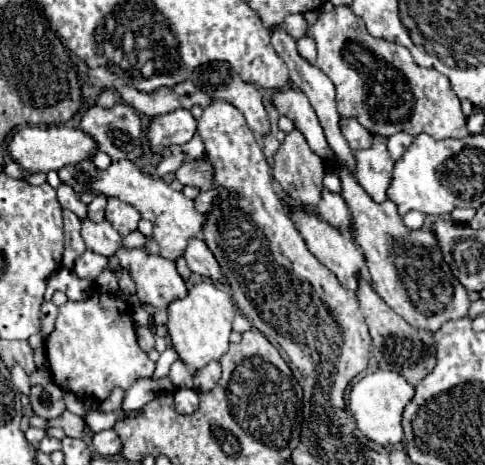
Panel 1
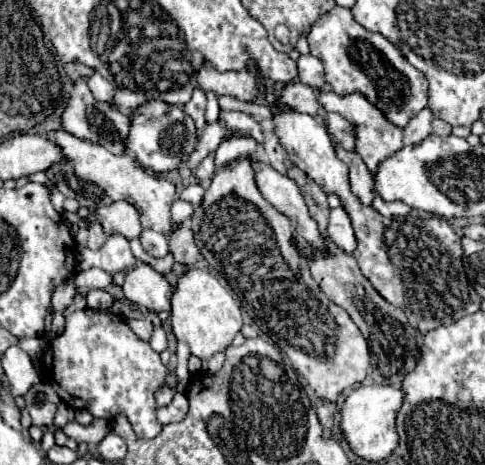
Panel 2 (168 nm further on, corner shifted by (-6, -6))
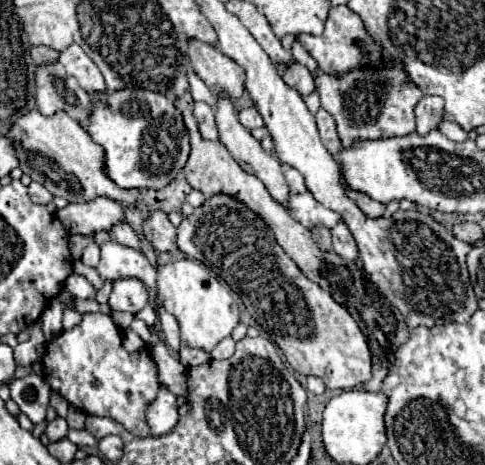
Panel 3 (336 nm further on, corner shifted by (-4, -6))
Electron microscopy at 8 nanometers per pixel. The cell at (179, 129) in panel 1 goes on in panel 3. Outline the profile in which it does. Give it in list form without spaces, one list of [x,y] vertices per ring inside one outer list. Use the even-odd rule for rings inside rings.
[[[119,90],[113,94],[91,94],[95,108],[87,126],[91,138],[105,148],[105,170],[121,188],[163,188],[185,166],[189,158],[189,132],[175,102],[151,90]]]

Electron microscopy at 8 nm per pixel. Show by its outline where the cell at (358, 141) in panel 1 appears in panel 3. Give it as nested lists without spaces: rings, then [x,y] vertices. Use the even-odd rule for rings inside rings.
[[[319,108],[319,112],[315,114],[315,120],[317,120],[317,128],[319,128],[319,136],[321,136],[323,146],[333,156],[337,156],[343,150],[343,146],[341,146],[341,140],[339,140],[339,134],[337,134],[337,124],[335,124],[333,116],[329,112],[325,112],[323,108]]]

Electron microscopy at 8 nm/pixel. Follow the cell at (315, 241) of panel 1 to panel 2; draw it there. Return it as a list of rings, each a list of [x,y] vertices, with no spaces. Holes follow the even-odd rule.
[[[251,158],[255,170],[255,182],[265,200],[275,206],[281,214],[291,220],[291,226],[299,238],[309,242],[315,248],[329,248],[327,240],[321,238],[315,220],[309,216],[299,186],[287,176],[273,170],[269,164]]]

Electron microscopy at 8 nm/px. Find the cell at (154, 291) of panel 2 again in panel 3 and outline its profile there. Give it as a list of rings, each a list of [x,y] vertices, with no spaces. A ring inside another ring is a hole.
[[[123,278],[113,282],[113,292],[109,298],[109,306],[113,310],[127,310],[137,314],[147,304],[149,304],[149,290],[141,280]]]

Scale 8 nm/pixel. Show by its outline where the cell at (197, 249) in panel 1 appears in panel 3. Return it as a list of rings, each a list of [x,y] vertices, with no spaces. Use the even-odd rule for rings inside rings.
[[[153,212],[143,224],[145,238],[153,244],[157,252],[177,252],[177,228],[169,222],[165,212]]]

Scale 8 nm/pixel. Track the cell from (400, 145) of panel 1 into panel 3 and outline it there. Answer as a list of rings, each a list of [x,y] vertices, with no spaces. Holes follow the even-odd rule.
[[[423,96],[415,106],[417,134],[425,136],[429,130],[435,130],[443,120],[443,102],[437,96]]]

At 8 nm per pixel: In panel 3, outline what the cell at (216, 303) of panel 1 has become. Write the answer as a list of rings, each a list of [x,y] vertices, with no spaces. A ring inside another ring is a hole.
[[[183,258],[167,266],[159,266],[157,272],[159,298],[163,302],[163,308],[177,318],[181,342],[185,346],[211,352],[239,324],[239,306],[235,302],[233,290],[227,286],[225,280],[217,278],[203,262]]]

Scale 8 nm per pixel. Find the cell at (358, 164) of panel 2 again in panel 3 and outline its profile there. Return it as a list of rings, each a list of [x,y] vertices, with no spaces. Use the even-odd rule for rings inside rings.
[[[345,188],[345,194],[367,214],[367,216],[371,216],[371,218],[379,218],[379,216],[383,216],[383,212],[385,212],[385,206],[381,206],[381,202],[373,202],[367,194],[361,194],[361,192],[357,192],[357,190],[353,190],[353,188]]]

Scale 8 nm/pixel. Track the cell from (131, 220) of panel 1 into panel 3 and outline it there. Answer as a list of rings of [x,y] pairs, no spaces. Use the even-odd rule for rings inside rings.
[[[95,198],[93,202],[69,204],[55,214],[69,234],[95,234],[111,232],[119,222],[125,222],[125,210],[119,202],[111,198]]]

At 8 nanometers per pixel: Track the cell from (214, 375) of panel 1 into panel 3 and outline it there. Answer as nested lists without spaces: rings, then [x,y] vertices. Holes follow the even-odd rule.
[[[229,336],[229,338],[223,338],[223,340],[211,350],[211,358],[213,358],[213,360],[225,360],[225,358],[231,358],[233,352],[235,352],[235,342],[233,342],[233,338]]]

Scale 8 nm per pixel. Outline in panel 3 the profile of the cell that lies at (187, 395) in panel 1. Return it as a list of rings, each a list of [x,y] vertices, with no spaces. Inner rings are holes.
[[[163,386],[159,388],[157,400],[147,410],[147,420],[149,420],[153,436],[167,434],[177,424],[179,414],[177,414],[175,400],[177,400],[175,394],[171,394],[167,388],[163,388]]]

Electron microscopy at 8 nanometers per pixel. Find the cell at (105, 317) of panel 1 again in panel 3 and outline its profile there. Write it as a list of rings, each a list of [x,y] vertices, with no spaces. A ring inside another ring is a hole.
[[[103,312],[83,314],[75,328],[63,330],[57,338],[47,342],[43,376],[57,394],[85,414],[109,416],[121,422],[133,436],[151,436],[147,408],[159,392],[157,364],[145,348],[137,352],[127,352],[123,348],[121,330],[111,316]]]

